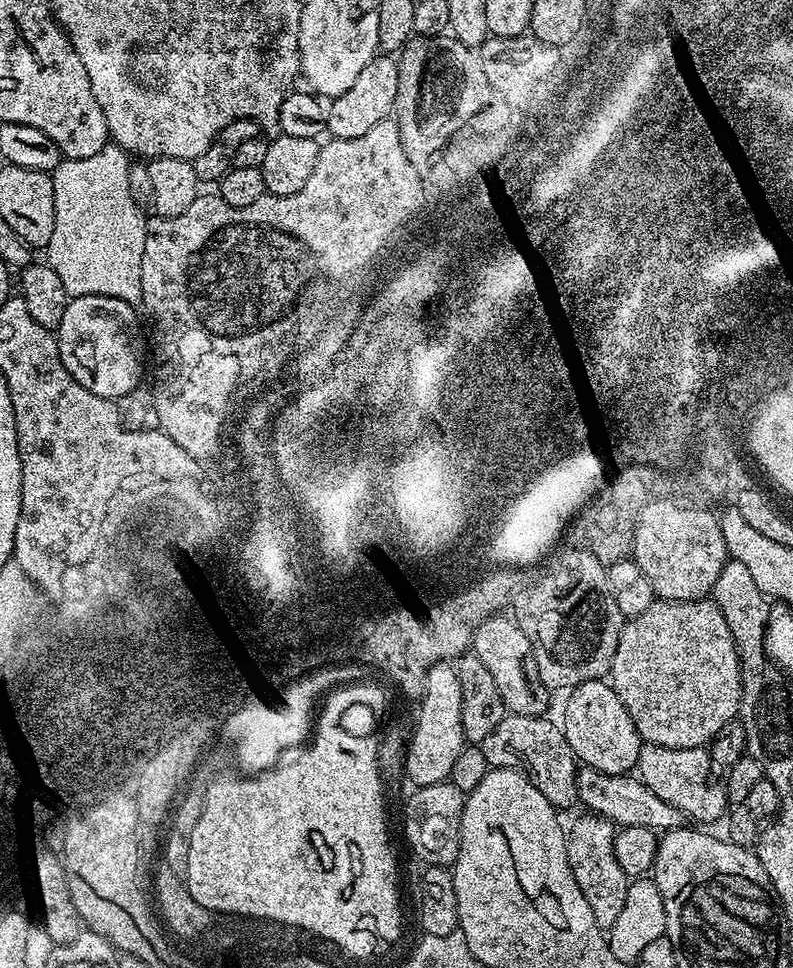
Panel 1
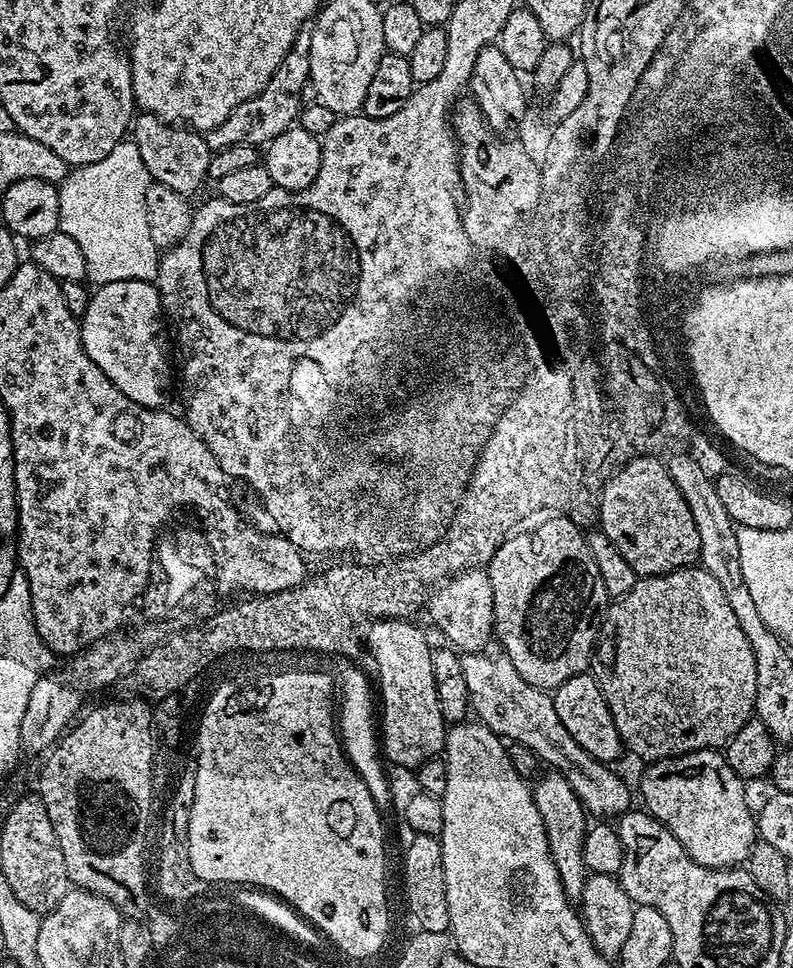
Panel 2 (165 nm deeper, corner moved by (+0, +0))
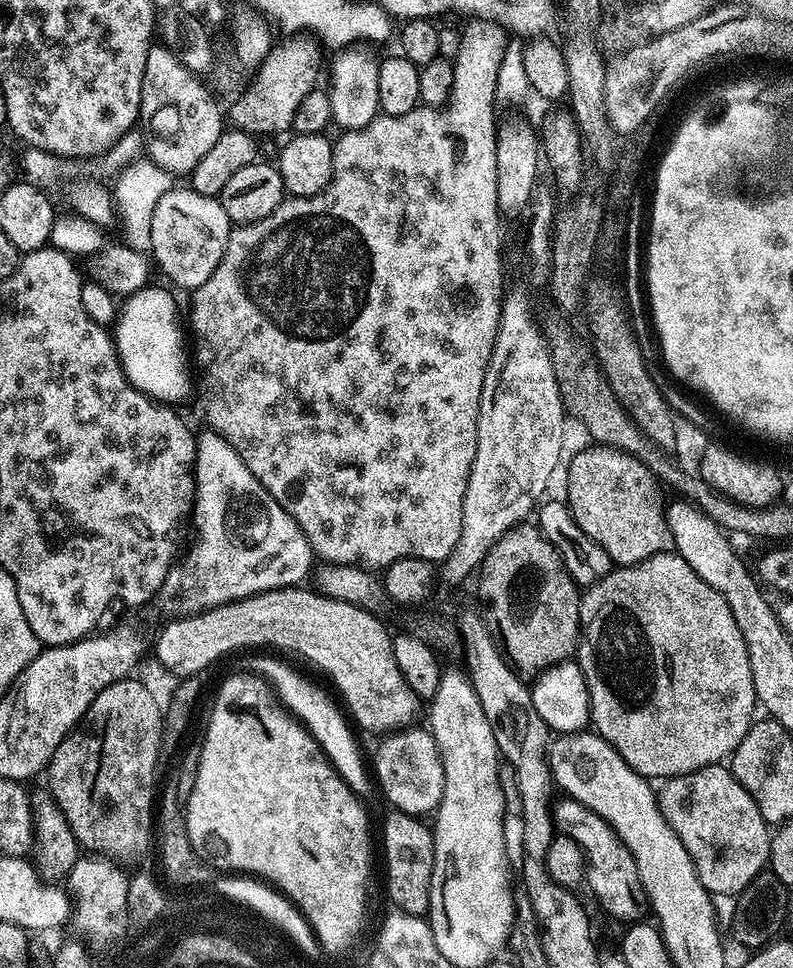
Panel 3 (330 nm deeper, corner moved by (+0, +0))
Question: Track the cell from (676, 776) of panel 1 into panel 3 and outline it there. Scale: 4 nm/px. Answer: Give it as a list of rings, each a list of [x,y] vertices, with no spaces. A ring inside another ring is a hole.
[[[723,763],[711,764],[685,776],[667,777],[661,784],[664,785],[658,788],[660,812],[691,854],[698,878],[707,892],[717,897],[735,897],[756,875],[765,871],[769,863],[770,826],[762,818],[754,798],[750,798],[750,794],[734,778],[731,767]]]

